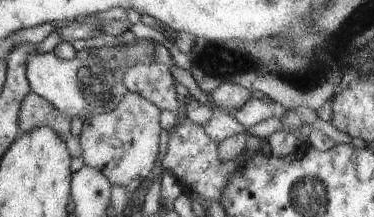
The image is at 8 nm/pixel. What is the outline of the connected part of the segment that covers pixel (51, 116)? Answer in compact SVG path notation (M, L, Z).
M31 92L22 101L18 115L18 128L26 134L38 127L51 128L63 142L70 137L71 119L58 112L47 100Z

